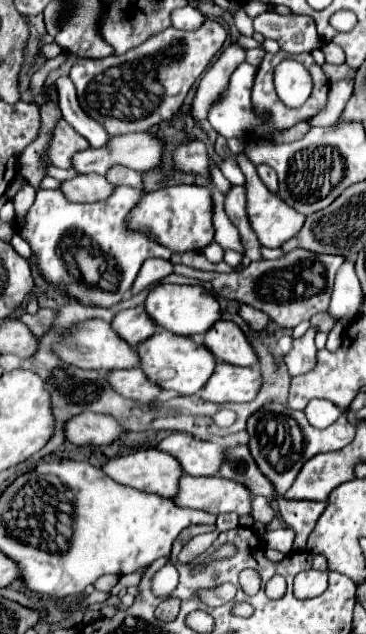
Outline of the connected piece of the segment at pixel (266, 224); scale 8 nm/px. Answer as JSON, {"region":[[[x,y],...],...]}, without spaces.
{"region":[[[240,153],[236,157],[242,173],[246,175],[246,197],[248,197],[248,219],[252,223],[252,229],[256,231],[260,243],[264,247],[282,247],[282,243],[286,243],[288,239],[292,239],[294,235],[298,235],[298,231],[302,229],[302,223],[304,223],[304,215],[294,211],[294,207],[282,203],[282,199],[276,195],[276,193],[270,193],[268,187],[264,187],[264,183],[258,179],[256,175],[256,167],[244,157],[244,153]]]}

